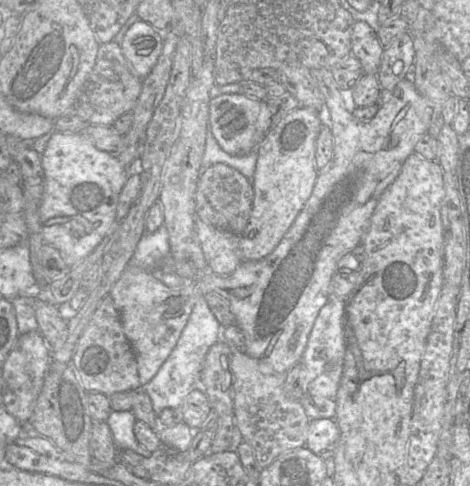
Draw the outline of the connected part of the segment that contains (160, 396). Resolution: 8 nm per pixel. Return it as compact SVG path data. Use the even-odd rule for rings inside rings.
M205 297L199 298L190 314L174 349L156 376L142 388L149 395L155 415L163 409L182 409L185 397L195 389L202 389L201 371L209 349L222 339L223 326L209 308Z

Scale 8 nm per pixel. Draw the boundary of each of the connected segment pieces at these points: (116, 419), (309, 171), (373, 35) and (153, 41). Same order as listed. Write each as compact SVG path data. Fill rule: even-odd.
M112 411L106 423L110 428L118 451L129 449L148 458L152 455L152 452L141 446L134 434L136 421L137 419L132 411Z
M299 107L273 126L258 146L256 170L251 180L253 208L248 226L241 235L243 261L259 260L271 254L310 198L318 177L315 151L322 125L317 111Z
M357 21L352 33L352 55L361 63L365 74L377 75L384 47L377 32L366 22Z
M143 20L136 21L127 31L121 49L131 71L146 78L162 52L164 34Z

